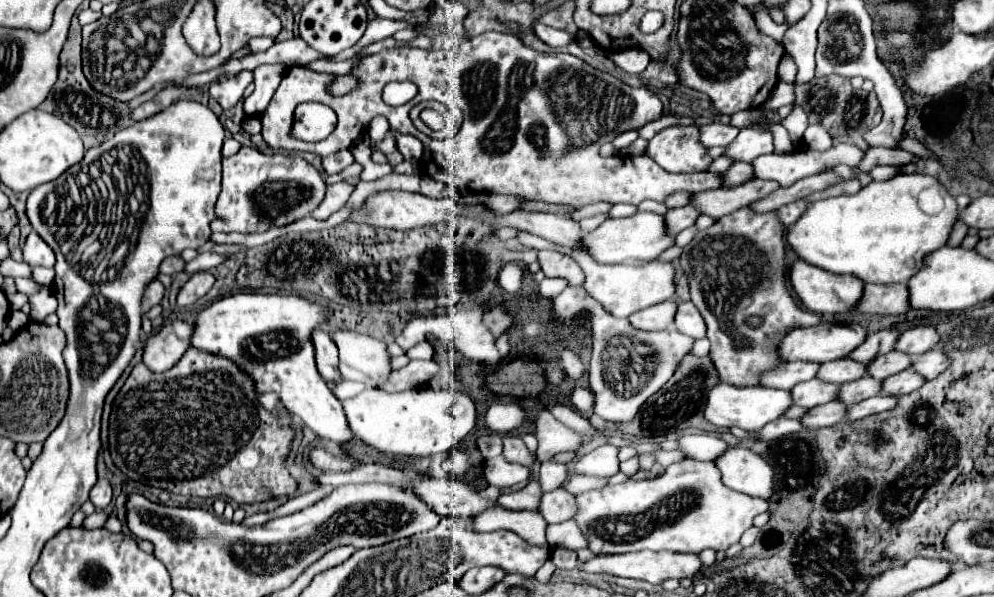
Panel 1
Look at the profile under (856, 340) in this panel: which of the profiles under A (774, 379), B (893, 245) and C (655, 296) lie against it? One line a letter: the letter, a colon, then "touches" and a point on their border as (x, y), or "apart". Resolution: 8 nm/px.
A: touches (804, 361)
B: apart
C: apart

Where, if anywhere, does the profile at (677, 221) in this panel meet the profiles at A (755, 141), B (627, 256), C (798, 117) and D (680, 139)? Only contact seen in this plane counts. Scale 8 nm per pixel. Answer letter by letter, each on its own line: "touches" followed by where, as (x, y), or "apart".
A: apart
B: touches (667, 227)
C: apart
D: apart

